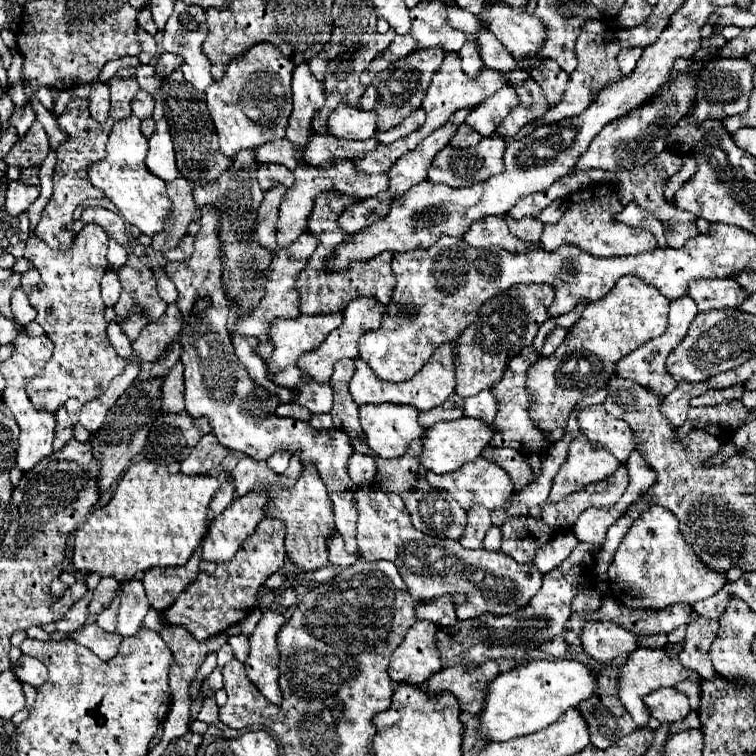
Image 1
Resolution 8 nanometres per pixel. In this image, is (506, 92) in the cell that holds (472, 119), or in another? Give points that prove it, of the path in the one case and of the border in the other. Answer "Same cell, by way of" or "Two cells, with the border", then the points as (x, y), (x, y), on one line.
Same cell, by way of (491, 107)

